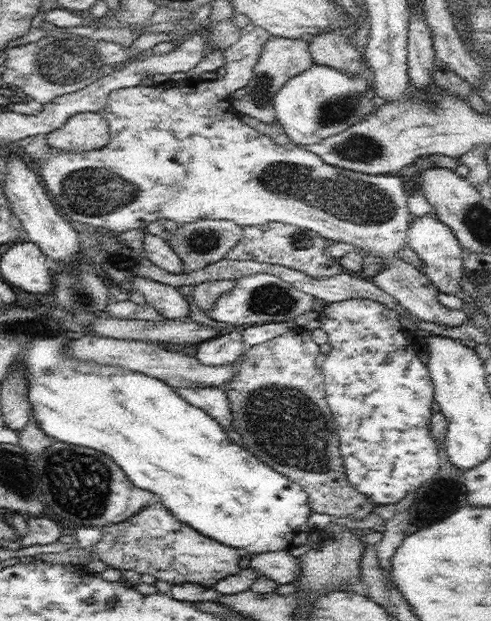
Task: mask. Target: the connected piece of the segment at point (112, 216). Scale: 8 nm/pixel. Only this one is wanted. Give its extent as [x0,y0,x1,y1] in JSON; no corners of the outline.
[34,23,467,333]

